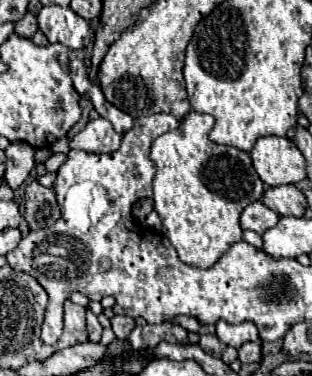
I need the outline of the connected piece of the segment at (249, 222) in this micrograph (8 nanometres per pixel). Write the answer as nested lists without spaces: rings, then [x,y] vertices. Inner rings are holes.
[[[252,202],[244,208],[240,216],[240,224],[242,224],[242,230],[254,230],[258,234],[264,234],[272,226],[276,226],[278,218],[280,216],[272,208],[264,206],[262,202]]]

